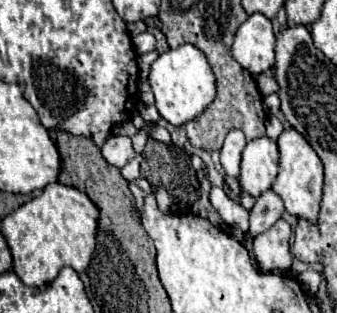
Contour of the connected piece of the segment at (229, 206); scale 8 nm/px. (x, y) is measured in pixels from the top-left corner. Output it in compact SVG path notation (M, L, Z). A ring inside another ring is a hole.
M212 187L210 191L210 201L216 207L216 211L220 213L220 217L230 225L230 227L238 227L240 231L248 231L248 217L250 211L244 209L240 203L228 199L222 191L222 187Z

